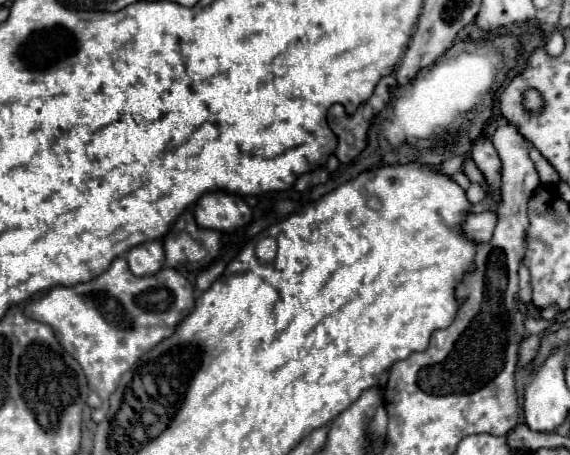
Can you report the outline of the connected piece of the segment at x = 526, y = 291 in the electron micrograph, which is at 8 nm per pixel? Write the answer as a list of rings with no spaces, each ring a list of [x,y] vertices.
[[[521,265],[519,269],[520,286],[519,286],[519,300],[525,304],[532,302],[532,287],[530,284],[529,270]]]

